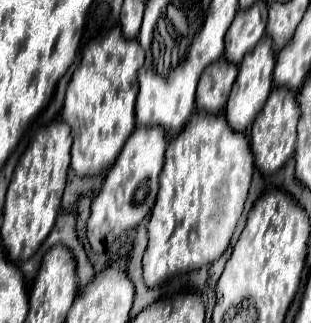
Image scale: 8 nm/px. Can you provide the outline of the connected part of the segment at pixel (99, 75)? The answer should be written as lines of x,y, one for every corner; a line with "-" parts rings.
113,27
109,33
92,39
83,49
81,63
75,69
69,85
67,95
63,103
63,121
73,129
73,151
71,151
71,169
83,177
83,175
99,175
105,173
117,155
121,153
127,137
135,129
135,99
137,99
137,73
143,65
143,49
133,39
125,39
121,35
119,27

